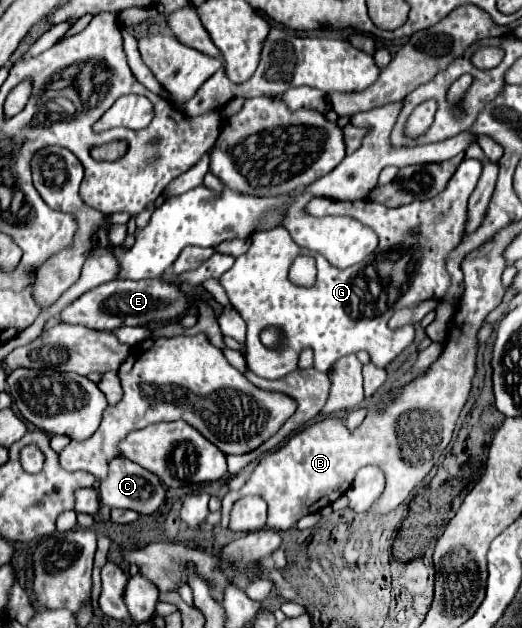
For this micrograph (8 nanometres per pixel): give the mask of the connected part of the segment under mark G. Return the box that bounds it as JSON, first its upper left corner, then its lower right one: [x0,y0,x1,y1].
[219,159,483,379]

